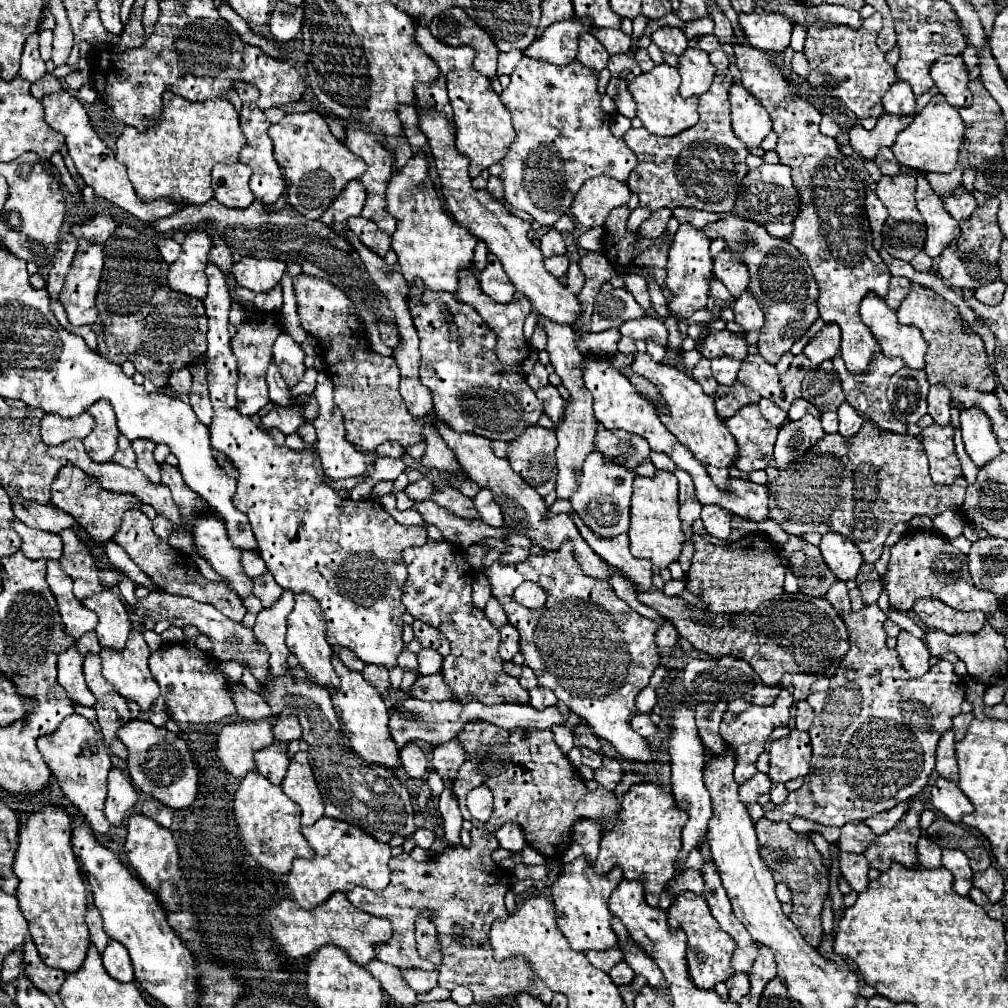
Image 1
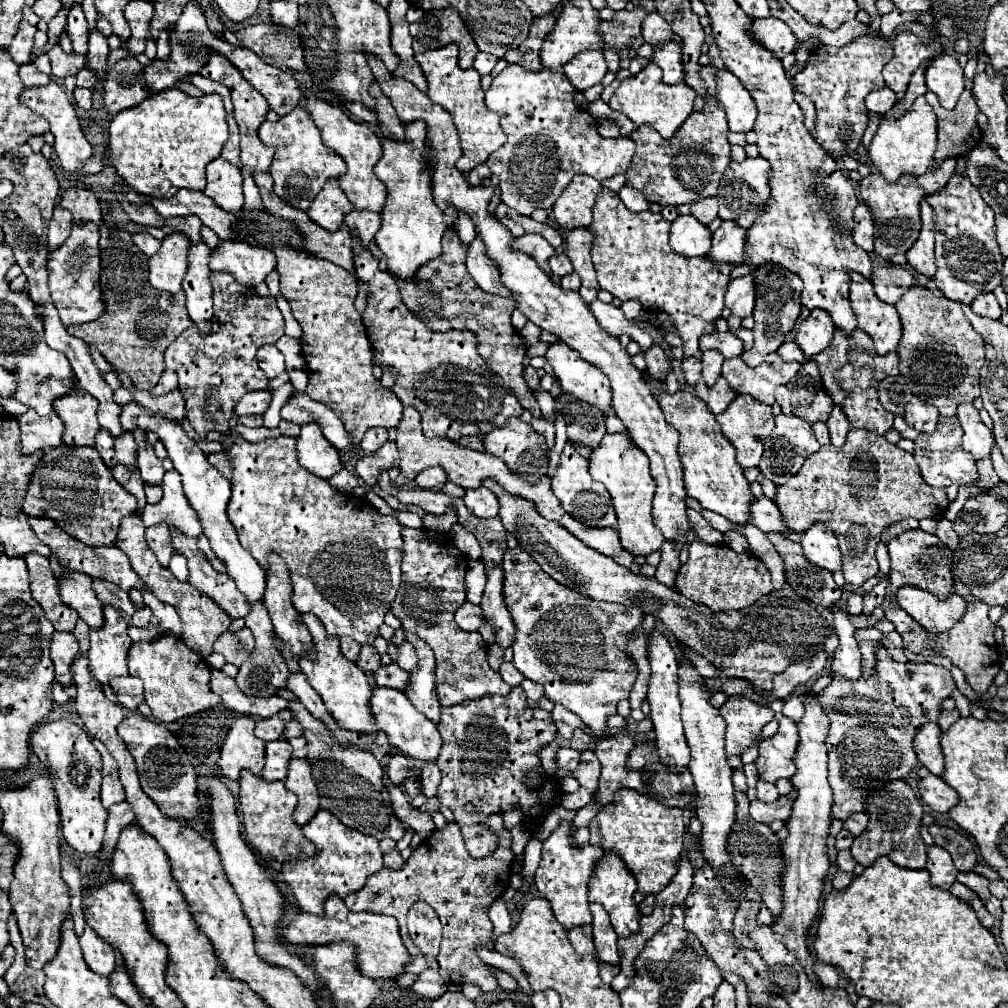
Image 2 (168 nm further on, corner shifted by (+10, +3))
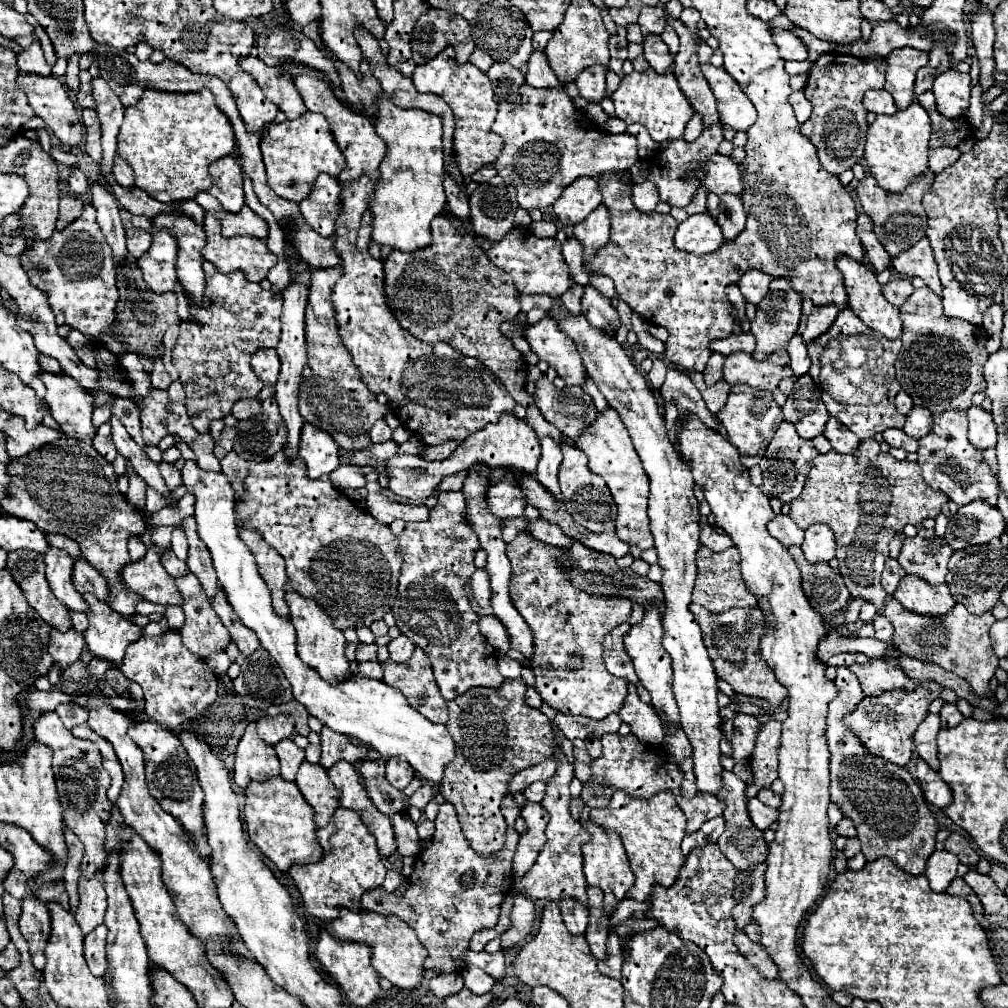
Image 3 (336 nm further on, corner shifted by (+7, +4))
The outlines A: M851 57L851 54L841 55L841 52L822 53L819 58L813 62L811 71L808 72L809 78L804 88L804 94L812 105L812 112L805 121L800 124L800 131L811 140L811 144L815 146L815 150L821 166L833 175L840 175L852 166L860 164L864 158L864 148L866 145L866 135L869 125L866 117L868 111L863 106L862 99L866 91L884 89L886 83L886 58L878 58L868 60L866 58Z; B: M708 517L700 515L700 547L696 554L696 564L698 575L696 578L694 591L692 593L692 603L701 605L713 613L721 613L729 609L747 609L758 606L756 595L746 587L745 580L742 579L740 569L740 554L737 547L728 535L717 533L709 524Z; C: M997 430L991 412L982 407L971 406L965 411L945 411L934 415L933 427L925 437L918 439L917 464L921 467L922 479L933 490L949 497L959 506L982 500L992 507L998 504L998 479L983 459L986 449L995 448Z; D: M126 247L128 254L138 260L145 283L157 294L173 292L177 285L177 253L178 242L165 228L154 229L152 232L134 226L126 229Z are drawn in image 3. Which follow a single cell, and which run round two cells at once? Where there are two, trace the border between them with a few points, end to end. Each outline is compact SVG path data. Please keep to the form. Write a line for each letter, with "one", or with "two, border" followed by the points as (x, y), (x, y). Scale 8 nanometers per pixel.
A: one
B: two, border (700, 545), (703, 544), (714, 551), (724, 550), (729, 546), (733, 546)
C: two, border (966, 412), (967, 439), (982, 452)
D: two, border (152, 232), (149, 246), (138, 260)

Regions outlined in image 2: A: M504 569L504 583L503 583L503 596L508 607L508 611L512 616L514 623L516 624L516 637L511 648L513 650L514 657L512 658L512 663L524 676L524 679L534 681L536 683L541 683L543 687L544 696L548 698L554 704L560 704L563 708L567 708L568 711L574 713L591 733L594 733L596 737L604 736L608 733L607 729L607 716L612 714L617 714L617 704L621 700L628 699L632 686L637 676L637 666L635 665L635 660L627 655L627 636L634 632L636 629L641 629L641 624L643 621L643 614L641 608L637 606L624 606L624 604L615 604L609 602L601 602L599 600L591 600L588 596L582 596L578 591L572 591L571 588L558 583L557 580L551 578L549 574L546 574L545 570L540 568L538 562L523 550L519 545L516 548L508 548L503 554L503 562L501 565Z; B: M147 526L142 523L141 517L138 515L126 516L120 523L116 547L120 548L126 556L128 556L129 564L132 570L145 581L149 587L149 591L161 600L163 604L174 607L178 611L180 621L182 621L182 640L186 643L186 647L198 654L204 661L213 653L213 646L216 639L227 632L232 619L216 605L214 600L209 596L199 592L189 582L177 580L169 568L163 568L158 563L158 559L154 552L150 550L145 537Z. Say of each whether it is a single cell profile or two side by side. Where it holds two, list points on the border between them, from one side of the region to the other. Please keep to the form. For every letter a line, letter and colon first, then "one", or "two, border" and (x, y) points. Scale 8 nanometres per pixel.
A: one
B: one

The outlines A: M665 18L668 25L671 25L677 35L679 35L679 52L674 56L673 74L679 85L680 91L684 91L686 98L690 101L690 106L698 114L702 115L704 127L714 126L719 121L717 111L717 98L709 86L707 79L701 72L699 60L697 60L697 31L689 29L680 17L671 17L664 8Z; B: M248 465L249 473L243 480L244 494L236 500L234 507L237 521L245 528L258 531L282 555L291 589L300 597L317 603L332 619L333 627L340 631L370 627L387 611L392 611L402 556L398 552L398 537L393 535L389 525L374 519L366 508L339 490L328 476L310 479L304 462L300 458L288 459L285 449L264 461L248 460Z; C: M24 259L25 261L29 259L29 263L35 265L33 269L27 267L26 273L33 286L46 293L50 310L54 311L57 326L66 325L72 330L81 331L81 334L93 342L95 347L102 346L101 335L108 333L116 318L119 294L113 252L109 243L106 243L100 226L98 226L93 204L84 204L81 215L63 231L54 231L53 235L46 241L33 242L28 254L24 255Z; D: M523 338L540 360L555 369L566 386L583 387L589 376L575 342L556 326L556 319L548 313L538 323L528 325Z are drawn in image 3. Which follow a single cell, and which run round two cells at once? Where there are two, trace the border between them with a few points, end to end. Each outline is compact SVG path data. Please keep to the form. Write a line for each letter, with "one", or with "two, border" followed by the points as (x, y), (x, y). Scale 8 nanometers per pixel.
A: one
B: one
C: one
D: one

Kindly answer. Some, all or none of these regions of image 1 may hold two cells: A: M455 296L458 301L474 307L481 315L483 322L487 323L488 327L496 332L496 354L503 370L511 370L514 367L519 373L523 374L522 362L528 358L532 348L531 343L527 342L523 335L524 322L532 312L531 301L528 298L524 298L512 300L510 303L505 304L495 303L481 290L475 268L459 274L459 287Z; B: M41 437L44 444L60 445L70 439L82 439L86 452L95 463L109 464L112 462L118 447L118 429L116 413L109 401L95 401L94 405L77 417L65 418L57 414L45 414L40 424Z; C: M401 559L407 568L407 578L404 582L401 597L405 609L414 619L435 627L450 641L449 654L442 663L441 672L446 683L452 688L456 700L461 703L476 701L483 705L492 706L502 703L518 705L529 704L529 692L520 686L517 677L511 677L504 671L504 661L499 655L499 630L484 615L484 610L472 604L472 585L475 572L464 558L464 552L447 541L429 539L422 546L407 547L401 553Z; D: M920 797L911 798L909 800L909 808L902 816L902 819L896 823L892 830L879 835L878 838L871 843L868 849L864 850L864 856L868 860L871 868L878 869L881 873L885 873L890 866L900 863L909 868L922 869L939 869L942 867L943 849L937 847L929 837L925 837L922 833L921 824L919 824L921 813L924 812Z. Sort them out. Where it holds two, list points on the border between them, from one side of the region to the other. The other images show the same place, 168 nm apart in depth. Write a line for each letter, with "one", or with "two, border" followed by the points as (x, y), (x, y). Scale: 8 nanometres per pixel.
A: one
B: two, border (87, 411), (93, 418), (94, 425), (82, 439)
C: one
D: two, border (922, 833), (916, 839), (917, 867)

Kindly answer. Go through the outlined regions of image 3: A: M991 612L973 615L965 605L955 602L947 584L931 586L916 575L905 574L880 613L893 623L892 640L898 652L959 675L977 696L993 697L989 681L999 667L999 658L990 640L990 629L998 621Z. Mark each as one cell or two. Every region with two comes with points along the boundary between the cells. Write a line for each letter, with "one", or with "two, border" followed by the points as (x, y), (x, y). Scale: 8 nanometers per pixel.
A: two, border (891, 597), (896, 598), (912, 612), (933, 616), (948, 612), (956, 603)

